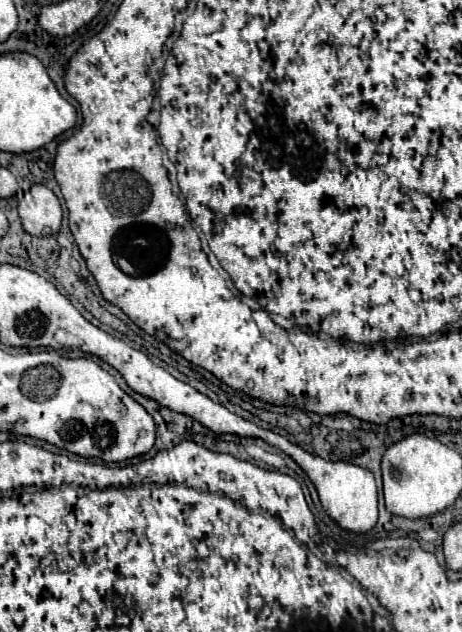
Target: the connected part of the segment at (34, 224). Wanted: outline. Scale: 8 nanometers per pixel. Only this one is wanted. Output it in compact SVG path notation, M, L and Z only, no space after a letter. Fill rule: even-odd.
M31 185L29 193L19 201L19 217L21 217L21 223L23 223L27 233L31 233L31 235L55 235L61 227L63 211L61 211L59 199L55 197L55 193L49 187Z

